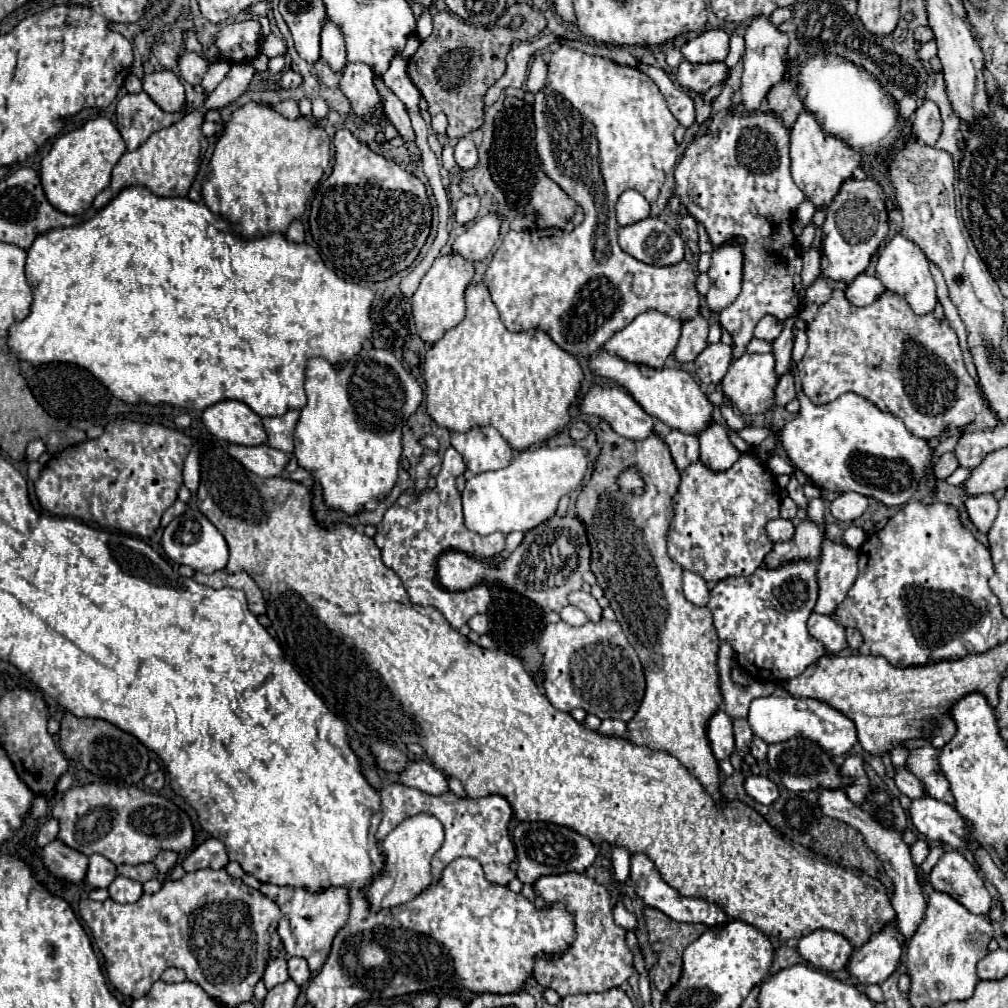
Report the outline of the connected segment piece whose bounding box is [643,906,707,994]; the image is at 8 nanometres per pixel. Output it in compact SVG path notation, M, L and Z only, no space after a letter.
M645 908L643 910L643 916L645 916L645 930L647 930L647 936L649 936L649 944L651 948L655 950L657 954L657 972L655 972L655 986L661 994L667 994L667 990L671 990L671 986L675 986L681 978L681 968L683 968L683 962L681 962L681 954L683 950L693 942L697 940L705 930L707 926L703 924L693 924L693 922L675 922L671 920L667 914L655 910L655 908Z

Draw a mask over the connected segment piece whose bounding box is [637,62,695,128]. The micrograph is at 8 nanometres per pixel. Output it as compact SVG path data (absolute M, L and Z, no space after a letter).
M641 62L637 64L637 68L643 74L647 74L649 78L655 80L655 84L661 90L661 94L667 100L667 106L669 106L671 114L679 120L679 124L685 126L685 128L693 126L695 124L695 106L693 106L693 100L689 98L689 94L685 90L677 88L661 68L649 66L649 64L641 64Z

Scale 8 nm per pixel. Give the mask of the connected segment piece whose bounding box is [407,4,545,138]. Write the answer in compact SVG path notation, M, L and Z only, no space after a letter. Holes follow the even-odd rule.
M515 4L511 8L507 8L507 12L493 24L493 26L475 26L475 24L467 24L463 18L459 18L457 14L449 14L449 12L439 12L433 16L433 34L419 46L419 50L411 56L409 64L407 64L407 72L413 80L413 84L421 90L423 98L429 102L429 114L437 114L437 112L445 112L449 118L449 128L447 128L447 136L449 138L463 138L469 132L481 128L483 124L483 96L489 90L491 84L495 84L503 72L505 72L505 56L511 50L511 42L513 40L531 40L535 34L539 34L541 30L533 30L527 26L541 26L541 30L545 28L545 18L543 14L539 14L539 10L533 10L529 4ZM515 16L523 16L523 24L521 28L509 28Z

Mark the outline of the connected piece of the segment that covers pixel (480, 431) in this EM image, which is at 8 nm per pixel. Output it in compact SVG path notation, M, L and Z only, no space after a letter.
M493 426L473 428L469 432L451 432L451 446L465 458L465 466L473 474L499 470L507 466L513 456L511 446Z

